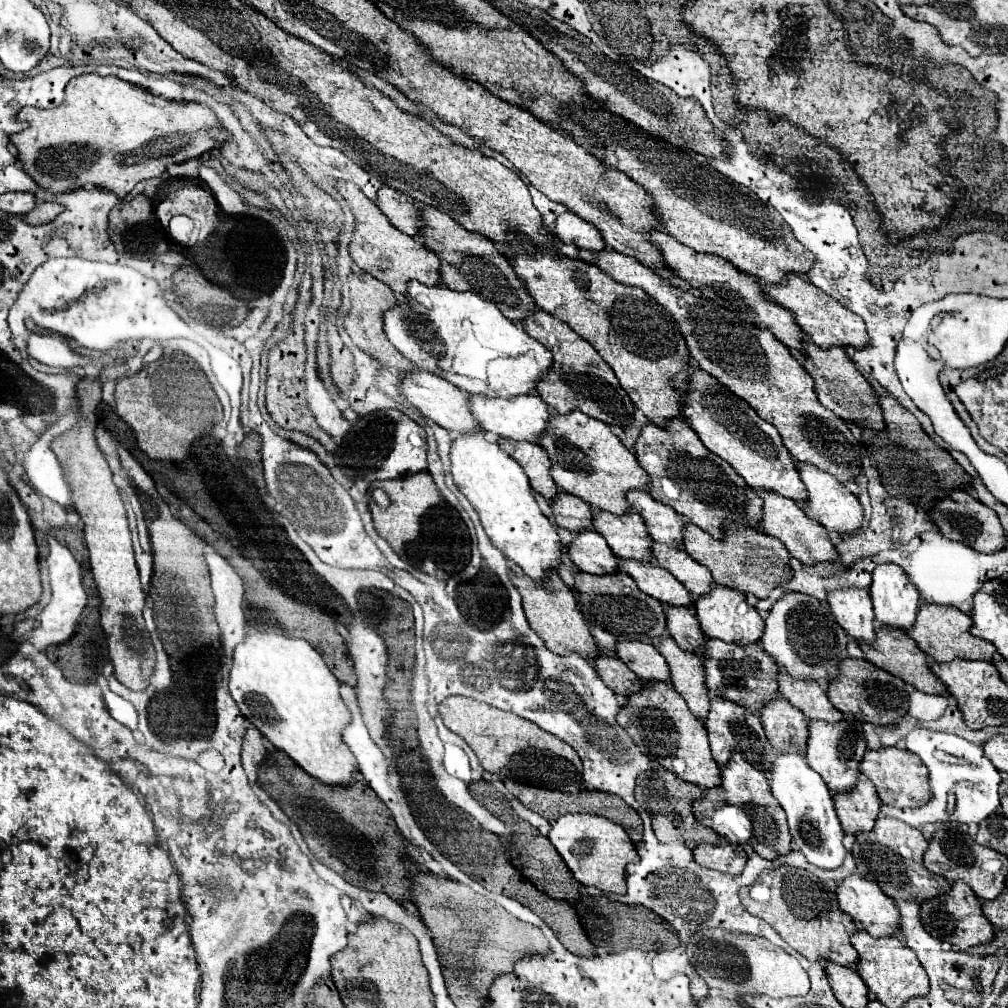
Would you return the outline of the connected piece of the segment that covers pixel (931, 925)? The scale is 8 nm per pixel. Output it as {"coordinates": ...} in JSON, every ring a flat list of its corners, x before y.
{"coordinates":[[956,880,956,882,952,882,950,892,940,894,940,896,920,904,920,920,934,938,950,942,960,950,968,950,970,946,986,944,994,938,994,928,982,914,980,906,982,906,982,900,962,880]]}

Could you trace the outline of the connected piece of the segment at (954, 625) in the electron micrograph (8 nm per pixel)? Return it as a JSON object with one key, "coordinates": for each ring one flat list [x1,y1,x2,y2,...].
{"coordinates":[[920,604,916,622,908,628,908,636,918,644,918,648,928,654,934,662,952,662,954,658,968,658,968,660,992,660,994,646,982,638,972,636,970,632,970,616,958,612,954,606,938,606,938,604]]}

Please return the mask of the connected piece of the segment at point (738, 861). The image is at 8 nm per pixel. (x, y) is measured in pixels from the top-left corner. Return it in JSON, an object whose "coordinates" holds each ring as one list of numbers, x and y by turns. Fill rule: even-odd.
{"coordinates":[[700,842,696,844,692,854,698,864,734,876,744,870,748,858,748,854,742,850,740,844,730,844,730,842,718,842,718,844]]}

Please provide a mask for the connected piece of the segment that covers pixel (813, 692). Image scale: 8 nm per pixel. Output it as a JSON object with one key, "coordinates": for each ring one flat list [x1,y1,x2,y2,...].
{"coordinates":[[778,672,778,690,808,718,818,718,826,722,842,720,842,712,830,704,824,686,814,680,798,680,792,678,788,672]]}

